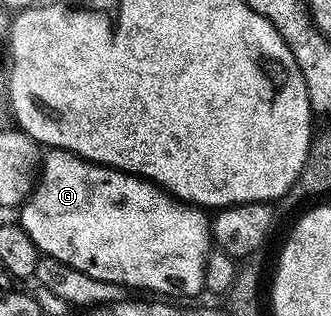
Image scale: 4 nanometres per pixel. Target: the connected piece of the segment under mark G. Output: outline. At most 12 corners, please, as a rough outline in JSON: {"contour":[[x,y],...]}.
{"contour":[[49,149],[19,224],[38,254],[193,297],[206,210]]}

